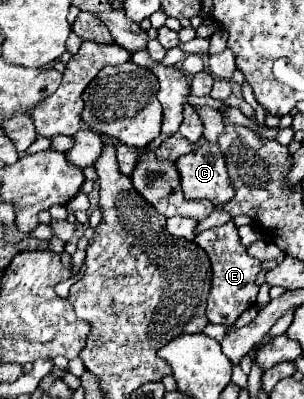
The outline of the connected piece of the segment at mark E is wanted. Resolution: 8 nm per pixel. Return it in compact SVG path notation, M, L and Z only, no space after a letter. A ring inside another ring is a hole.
M225 222L223 226L209 228L201 232L195 242L209 254L211 266L213 266L213 284L207 298L207 318L213 324L231 326L235 320L251 306L255 306L255 298L259 288L255 286L255 276L261 270L261 260L249 256L247 248L241 244L241 238L237 234L237 226L233 222Z

